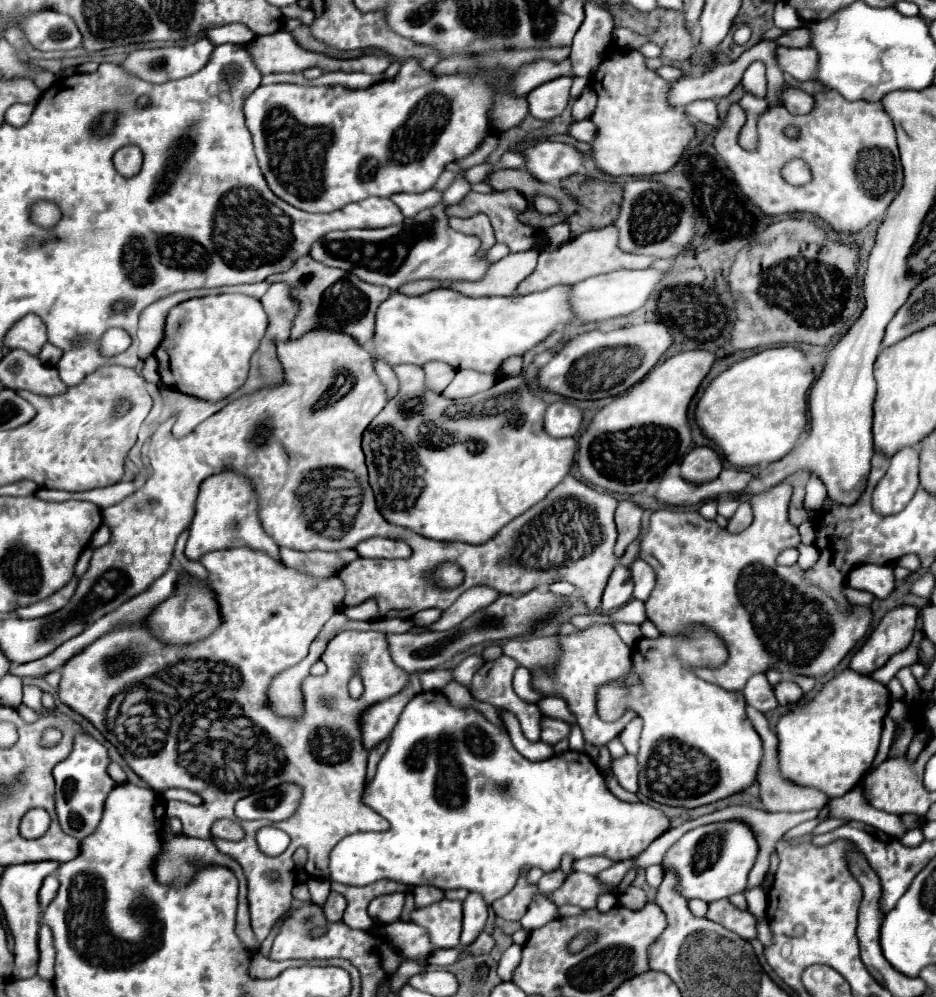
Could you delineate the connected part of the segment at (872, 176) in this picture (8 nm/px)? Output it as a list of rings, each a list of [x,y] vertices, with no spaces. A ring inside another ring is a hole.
[[[836,90],[814,94],[814,108],[804,116],[790,116],[784,106],[768,106],[758,118],[760,144],[754,152],[738,146],[738,132],[746,124],[746,112],[740,104],[732,104],[726,122],[718,128],[714,138],[716,152],[726,160],[736,184],[742,192],[770,216],[788,212],[810,212],[828,222],[834,230],[856,232],[872,220],[884,216],[888,204],[902,188],[902,164],[896,146],[896,132],[892,118],[882,104],[852,104]],[[798,124],[802,134],[798,140],[788,140],[784,128]],[[802,158],[812,170],[812,182],[806,186],[790,186],[780,176],[780,168],[792,160]]]

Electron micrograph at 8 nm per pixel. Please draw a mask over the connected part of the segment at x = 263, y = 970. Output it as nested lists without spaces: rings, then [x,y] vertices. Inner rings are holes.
[[[259,953],[254,956],[254,962],[252,962],[252,976],[254,978],[275,978],[286,968],[298,967],[305,964],[303,960],[284,960],[284,961],[273,961],[268,956],[260,956]]]

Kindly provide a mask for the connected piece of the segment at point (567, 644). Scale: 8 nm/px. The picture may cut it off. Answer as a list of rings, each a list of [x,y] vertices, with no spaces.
[[[592,626],[572,636],[562,636],[562,658],[554,676],[544,676],[544,692],[548,696],[562,696],[570,710],[576,714],[578,724],[584,732],[584,740],[594,746],[604,746],[612,738],[616,738],[624,726],[636,716],[634,710],[626,710],[622,718],[614,722],[606,722],[598,716],[596,710],[596,692],[602,684],[622,680],[630,672],[630,648],[620,640],[612,626]]]

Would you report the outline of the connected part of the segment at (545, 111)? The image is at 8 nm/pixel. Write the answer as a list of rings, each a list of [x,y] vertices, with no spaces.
[[[554,78],[528,94],[530,114],[538,120],[552,120],[564,112],[570,102],[572,78]]]

